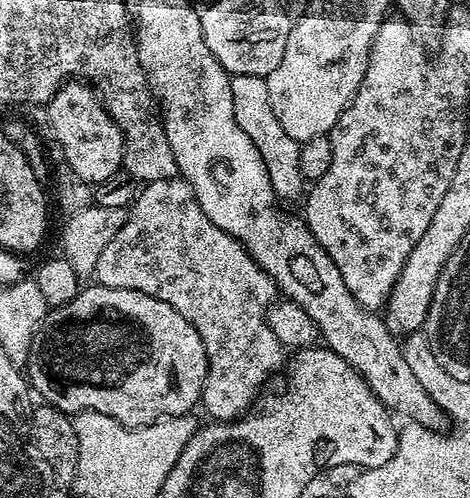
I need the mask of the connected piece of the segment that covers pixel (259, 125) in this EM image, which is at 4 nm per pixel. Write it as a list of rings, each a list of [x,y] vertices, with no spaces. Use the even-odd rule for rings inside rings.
[[[232,76],[233,102],[235,103],[236,122],[243,131],[246,131],[252,142],[258,147],[264,157],[265,166],[269,177],[272,179],[272,187],[278,198],[298,199],[304,194],[305,180],[299,163],[301,154],[300,142],[291,139],[291,135],[284,131],[282,123],[277,119],[274,108],[271,107],[271,97],[268,94],[265,78],[257,76]]]

